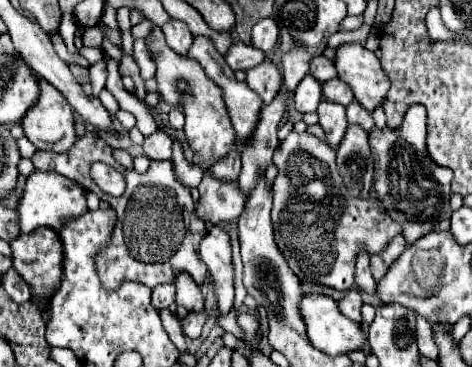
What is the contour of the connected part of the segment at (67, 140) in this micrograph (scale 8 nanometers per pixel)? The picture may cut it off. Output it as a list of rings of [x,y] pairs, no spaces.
[[[41,79],[41,87],[43,87],[43,95],[39,97],[39,103],[35,107],[31,107],[31,111],[27,111],[27,115],[21,121],[25,137],[37,149],[47,149],[47,151],[51,149],[55,153],[65,153],[77,141],[73,109],[71,109],[71,105],[63,99],[63,95],[53,85],[49,85],[47,81]]]

